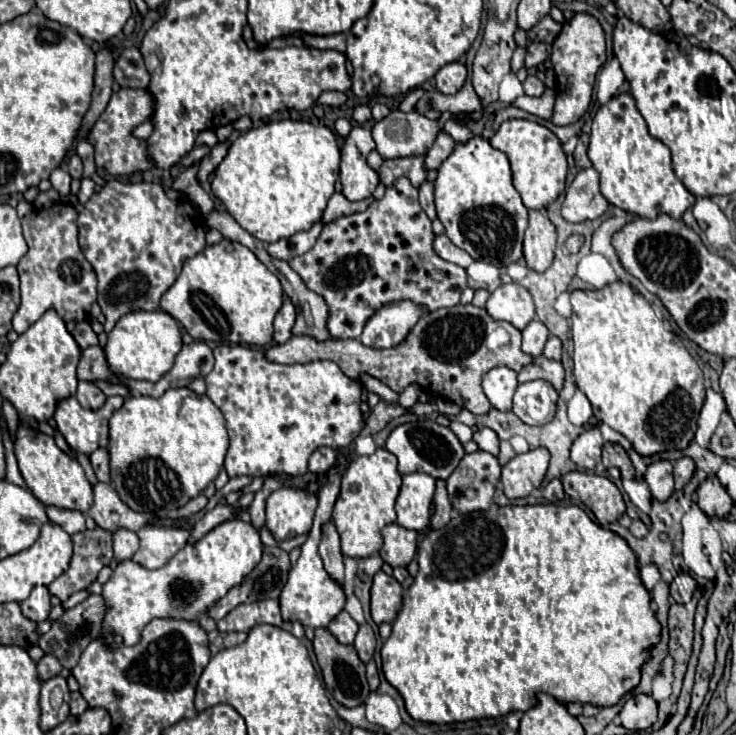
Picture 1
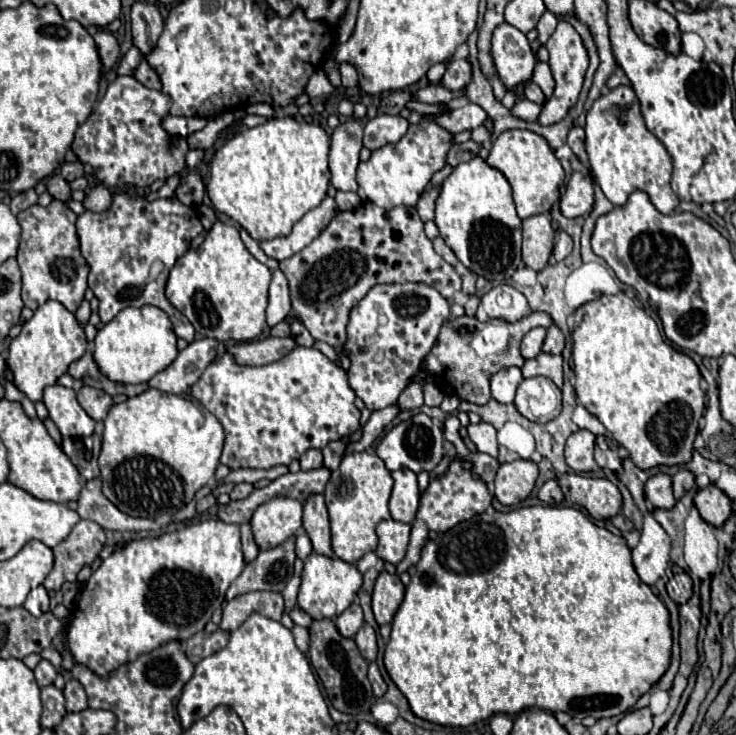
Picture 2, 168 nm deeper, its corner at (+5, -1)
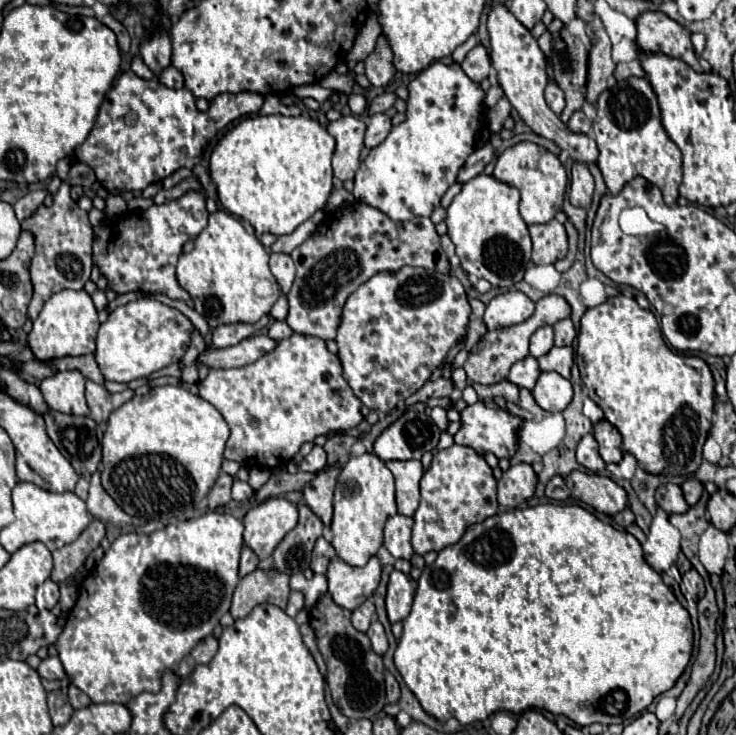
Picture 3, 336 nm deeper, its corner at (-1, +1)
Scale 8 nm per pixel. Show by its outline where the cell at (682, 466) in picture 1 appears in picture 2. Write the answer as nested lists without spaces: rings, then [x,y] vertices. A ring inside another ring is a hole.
[[[681,469],[675,477],[673,477],[673,491],[675,491],[675,499],[681,499],[683,493],[691,491],[695,485],[695,477],[691,471],[687,469]]]

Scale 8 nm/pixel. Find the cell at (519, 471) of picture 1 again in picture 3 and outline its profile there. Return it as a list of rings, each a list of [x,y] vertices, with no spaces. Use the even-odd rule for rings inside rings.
[[[529,463],[511,465],[497,483],[499,503],[513,509],[535,493],[535,485],[537,485],[537,475]]]

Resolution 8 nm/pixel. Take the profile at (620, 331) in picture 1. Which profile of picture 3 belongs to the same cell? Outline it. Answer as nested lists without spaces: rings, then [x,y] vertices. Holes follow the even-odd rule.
[[[617,295],[591,307],[581,317],[577,345],[577,365],[587,395],[603,409],[605,419],[615,425],[623,437],[623,449],[635,455],[639,465],[649,473],[663,469],[673,475],[691,477],[701,465],[701,447],[711,429],[715,383],[707,363],[695,355],[677,353],[667,347],[657,319],[651,311],[637,305],[633,297]]]

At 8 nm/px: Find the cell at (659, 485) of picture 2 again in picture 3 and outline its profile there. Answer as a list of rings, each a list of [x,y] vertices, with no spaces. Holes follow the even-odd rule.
[[[675,483],[661,485],[655,493],[655,499],[657,499],[657,505],[667,513],[685,513],[689,509],[687,501],[683,499],[681,487]]]

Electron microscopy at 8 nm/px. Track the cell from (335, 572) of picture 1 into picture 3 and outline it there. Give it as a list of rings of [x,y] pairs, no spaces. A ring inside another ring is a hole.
[[[337,467],[319,471],[317,477],[303,487],[305,505],[323,521],[325,527],[331,525],[333,517],[333,489],[337,475],[339,475]]]

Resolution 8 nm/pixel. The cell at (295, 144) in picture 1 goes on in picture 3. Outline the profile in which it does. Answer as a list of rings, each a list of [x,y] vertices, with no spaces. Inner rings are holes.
[[[247,117],[229,129],[223,139],[211,151],[211,179],[217,185],[221,205],[233,215],[249,221],[257,235],[293,233],[313,213],[321,211],[333,191],[331,157],[335,151],[335,139],[317,121],[307,117]]]

